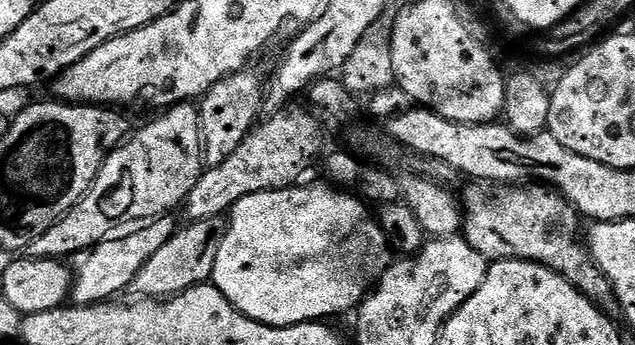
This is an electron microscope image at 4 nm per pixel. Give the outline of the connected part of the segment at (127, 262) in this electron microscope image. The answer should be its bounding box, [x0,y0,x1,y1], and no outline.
[70,214,178,307]

